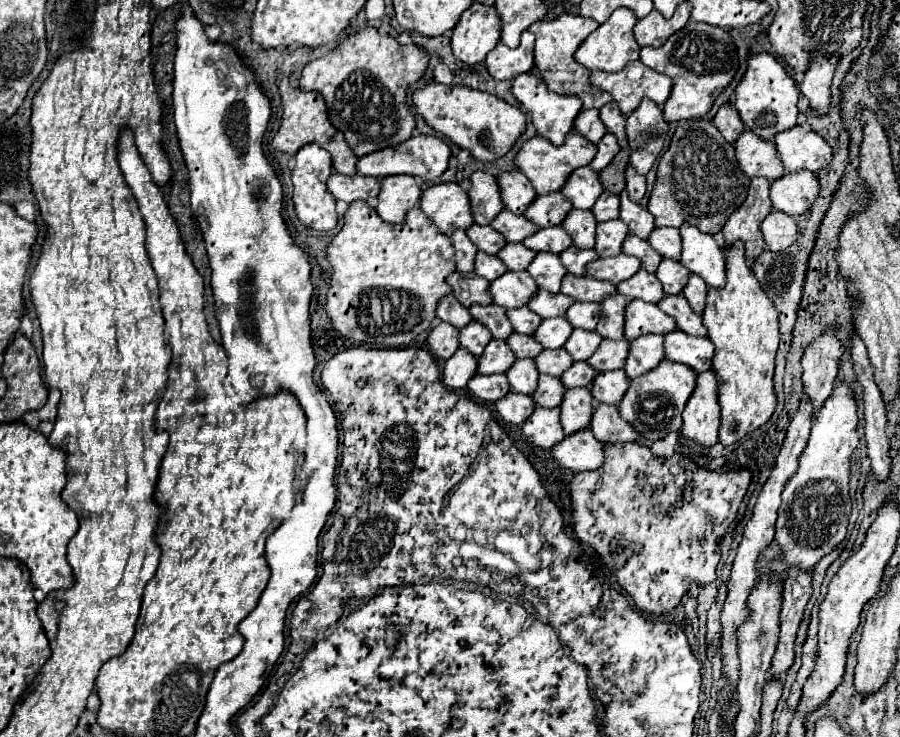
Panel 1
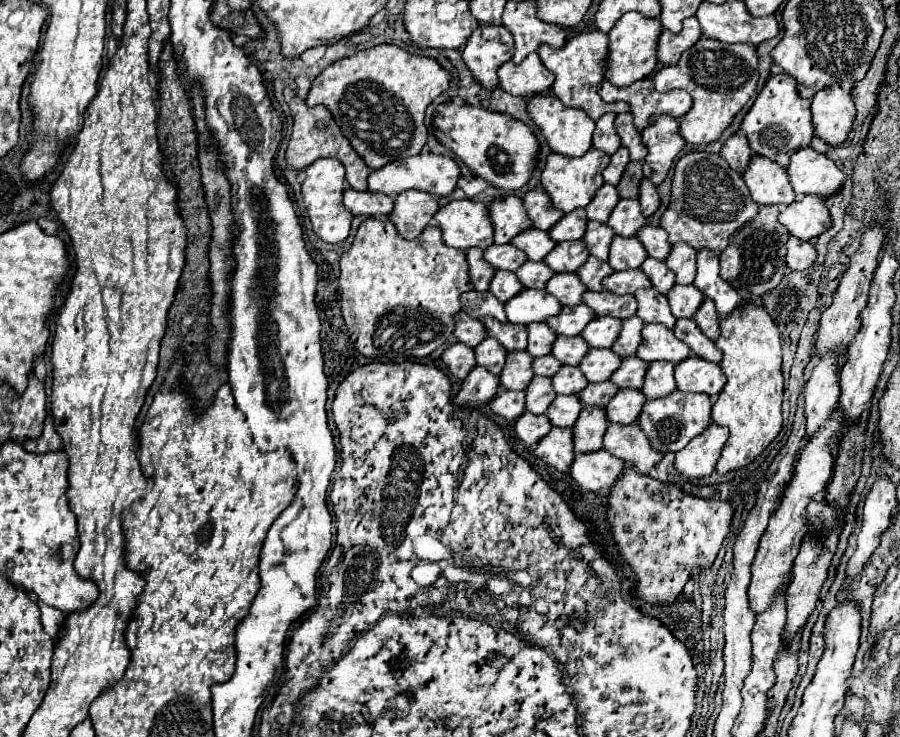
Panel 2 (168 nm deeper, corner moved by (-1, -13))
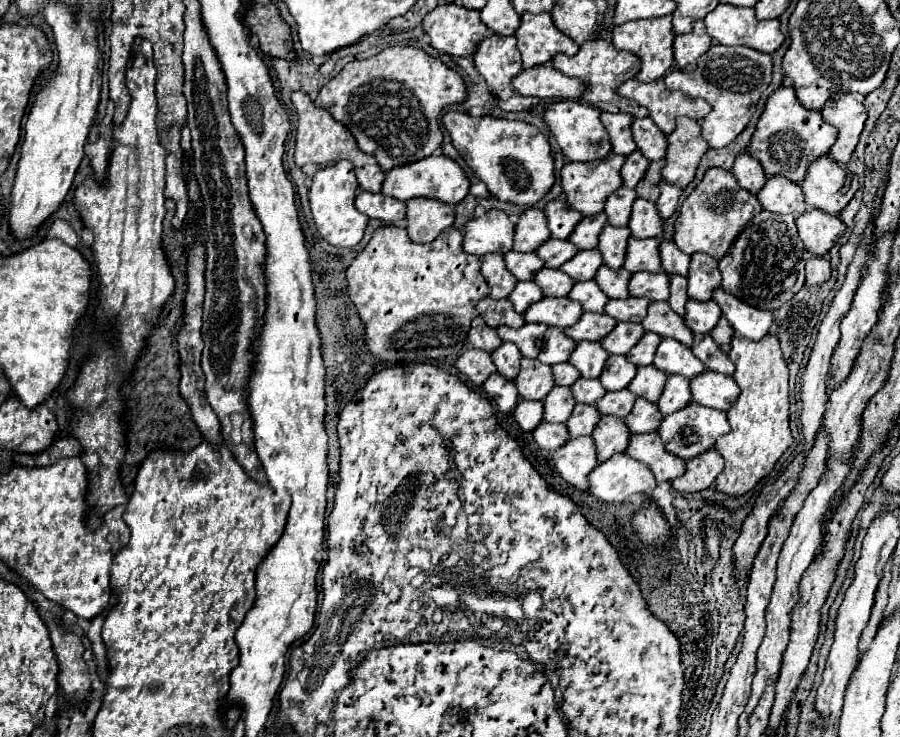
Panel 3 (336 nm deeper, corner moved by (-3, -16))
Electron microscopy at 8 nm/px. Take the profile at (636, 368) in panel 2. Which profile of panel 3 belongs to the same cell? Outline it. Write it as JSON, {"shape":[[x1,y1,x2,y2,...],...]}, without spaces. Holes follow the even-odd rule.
{"shape":[[655,366,637,368,637,376,633,378,633,384,629,384,629,390,649,402,657,402,659,396,663,394,665,380,667,380,667,374]]}

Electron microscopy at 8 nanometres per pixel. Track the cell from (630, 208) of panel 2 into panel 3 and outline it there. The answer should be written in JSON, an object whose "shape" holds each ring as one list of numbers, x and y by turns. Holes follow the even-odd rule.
{"shape":[[635,200,633,216,629,222,631,234,635,238,657,238,663,234,663,218,657,206,649,200]]}

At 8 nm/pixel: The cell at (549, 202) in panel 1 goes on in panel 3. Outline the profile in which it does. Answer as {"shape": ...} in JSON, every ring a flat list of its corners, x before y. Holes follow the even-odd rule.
{"shape":[[601,212,597,216,587,216,573,230,573,236,569,236,569,240,573,244,577,244,579,250,593,250,599,244,599,234,605,228,605,224,607,224,607,214,605,212]]}

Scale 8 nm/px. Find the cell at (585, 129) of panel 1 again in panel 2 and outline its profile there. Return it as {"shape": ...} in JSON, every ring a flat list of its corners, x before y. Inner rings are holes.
{"shape":[[607,113,597,121,597,127,593,133,593,147,595,149,605,151,605,153,615,153,615,149,621,147,619,135,615,133,615,127,613,127,613,119,615,119,615,113]]}

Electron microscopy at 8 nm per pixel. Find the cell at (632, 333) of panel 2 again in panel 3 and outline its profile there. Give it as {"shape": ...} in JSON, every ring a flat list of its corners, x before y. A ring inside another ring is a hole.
{"shape":[[645,332,645,336,637,342,637,346,631,348,627,360,633,362,635,366,649,366,649,364,653,364,653,356,657,352,659,342,661,342,661,336,653,334,653,332]]}

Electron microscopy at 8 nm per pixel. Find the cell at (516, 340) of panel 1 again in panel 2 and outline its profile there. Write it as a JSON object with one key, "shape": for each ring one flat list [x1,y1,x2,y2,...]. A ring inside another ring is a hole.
{"shape":[[543,355,543,357,535,357,533,359,533,373,535,375,545,375,551,377,555,375,555,369,559,369,559,361,555,361,555,357,551,355]]}

